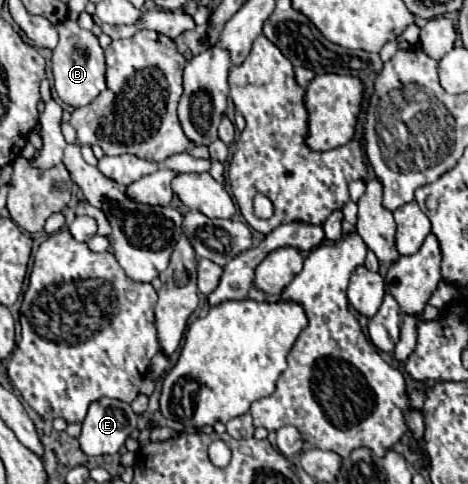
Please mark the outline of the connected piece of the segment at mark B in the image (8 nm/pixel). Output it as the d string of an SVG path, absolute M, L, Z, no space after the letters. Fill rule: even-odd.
M66 19L58 25L60 41L52 51L52 73L54 73L54 89L60 101L70 107L82 107L92 103L100 91L106 89L104 81L104 51L92 31L80 29L72 19Z

